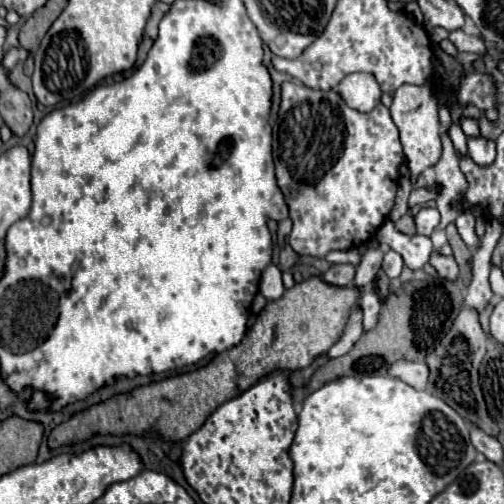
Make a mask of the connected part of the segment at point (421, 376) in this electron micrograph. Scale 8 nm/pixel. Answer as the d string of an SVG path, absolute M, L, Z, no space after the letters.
M395 361L387 373L391 377L397 377L401 381L405 381L407 385L415 387L415 389L425 389L427 387L427 379L429 379L429 367L425 363L411 363L411 361Z

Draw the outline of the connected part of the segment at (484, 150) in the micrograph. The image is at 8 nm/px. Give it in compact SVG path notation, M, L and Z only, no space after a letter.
M467 137L467 149L475 163L491 165L495 159L495 141L485 137Z

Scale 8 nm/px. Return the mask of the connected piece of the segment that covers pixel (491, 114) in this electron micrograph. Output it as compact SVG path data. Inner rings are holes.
M469 73L465 79L461 79L459 103L461 105L473 103L481 111L485 111L491 121L495 121L497 119L497 109L495 109L495 93L493 93L491 75L487 75L487 73Z

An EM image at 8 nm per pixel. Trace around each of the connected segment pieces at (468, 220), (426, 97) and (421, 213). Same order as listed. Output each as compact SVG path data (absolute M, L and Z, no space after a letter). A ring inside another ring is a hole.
M461 211L461 213L457 215L457 219L455 219L455 225L457 225L457 229L459 229L461 239L463 239L469 247L479 245L479 239L477 239L475 229L473 229L473 227L475 227L475 217L473 217L473 213Z
M403 85L395 91L393 103L391 103L391 117L393 123L399 129L401 145L405 151L405 157L409 159L409 169L411 169L411 181L415 183L417 175L433 167L439 157L441 157L441 139L439 139L439 117L437 117L437 95L433 85Z
M423 207L415 213L413 219L419 235L431 235L433 229L439 225L439 211L435 207Z

